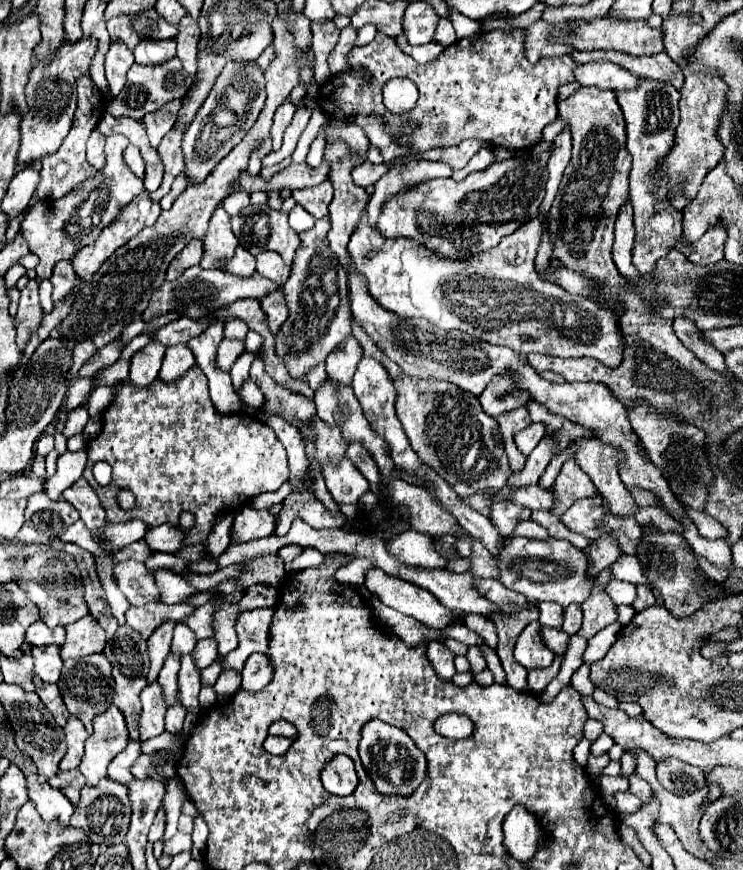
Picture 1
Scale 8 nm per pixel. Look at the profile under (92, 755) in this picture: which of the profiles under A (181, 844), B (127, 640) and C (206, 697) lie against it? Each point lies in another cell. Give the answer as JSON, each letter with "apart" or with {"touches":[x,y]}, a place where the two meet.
{"A":"apart","B":{"touches":[124,719]},"C":"apart"}

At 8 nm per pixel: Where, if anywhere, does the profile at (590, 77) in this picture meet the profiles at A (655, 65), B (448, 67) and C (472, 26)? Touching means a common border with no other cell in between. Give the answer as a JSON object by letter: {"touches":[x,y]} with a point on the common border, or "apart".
{"A":{"touches":[613,62]},"B":{"touches":[573,73]},"C":"apart"}

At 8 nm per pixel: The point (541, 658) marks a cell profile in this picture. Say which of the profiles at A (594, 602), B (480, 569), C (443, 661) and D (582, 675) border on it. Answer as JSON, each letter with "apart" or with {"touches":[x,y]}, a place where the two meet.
{"A":"apart","B":"apart","C":"apart","D":"apart"}

